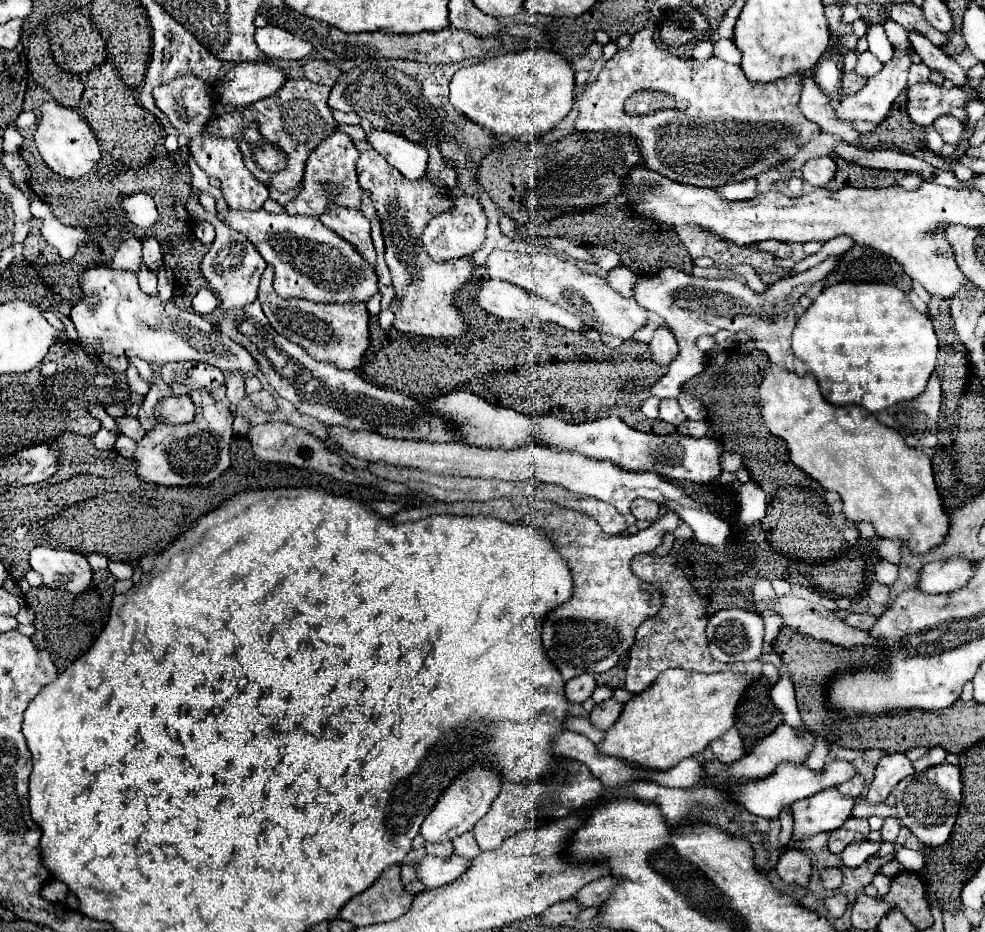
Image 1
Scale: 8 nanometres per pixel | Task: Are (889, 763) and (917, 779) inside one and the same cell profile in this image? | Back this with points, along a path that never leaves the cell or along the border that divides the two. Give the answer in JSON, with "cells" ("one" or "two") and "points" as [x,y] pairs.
{"cells":"two","points":[[893,792],[893,789],[902,780],[904,780],[904,778],[911,776],[915,772]]}

